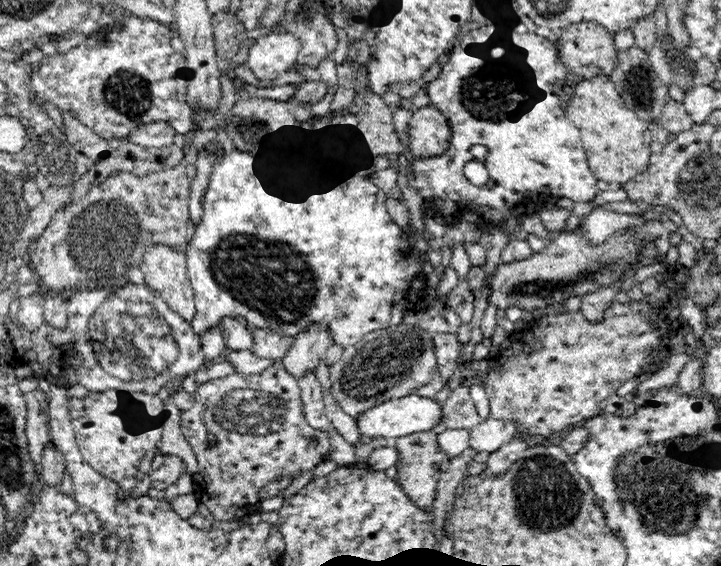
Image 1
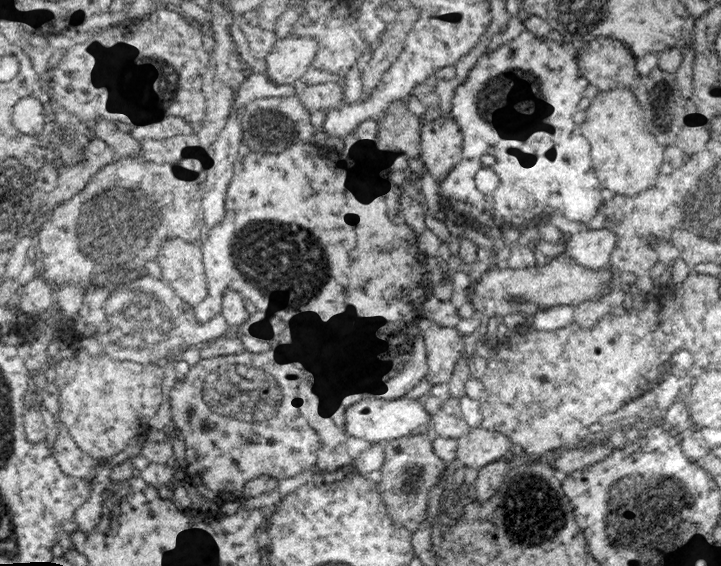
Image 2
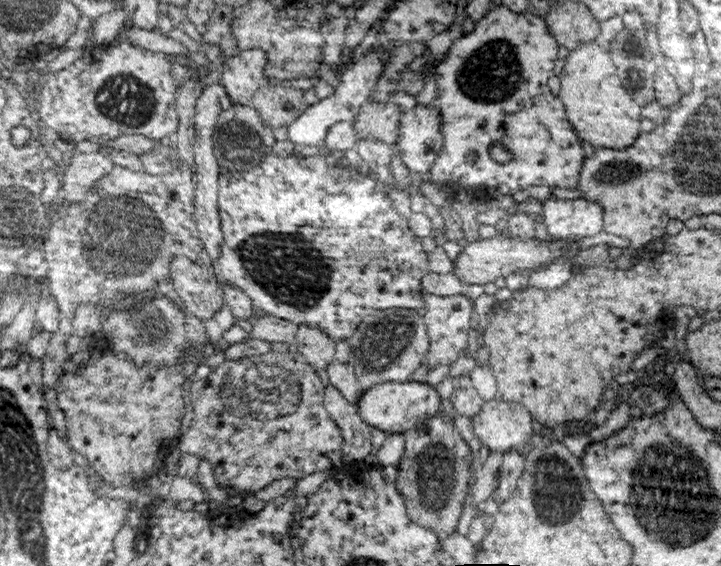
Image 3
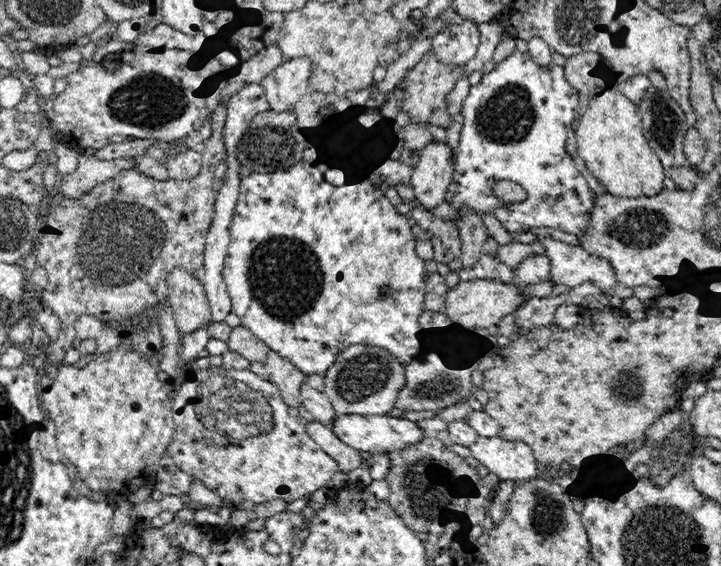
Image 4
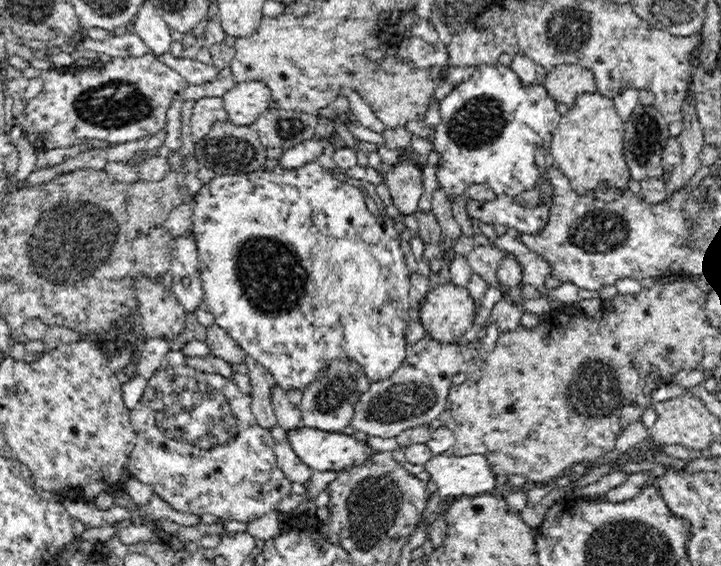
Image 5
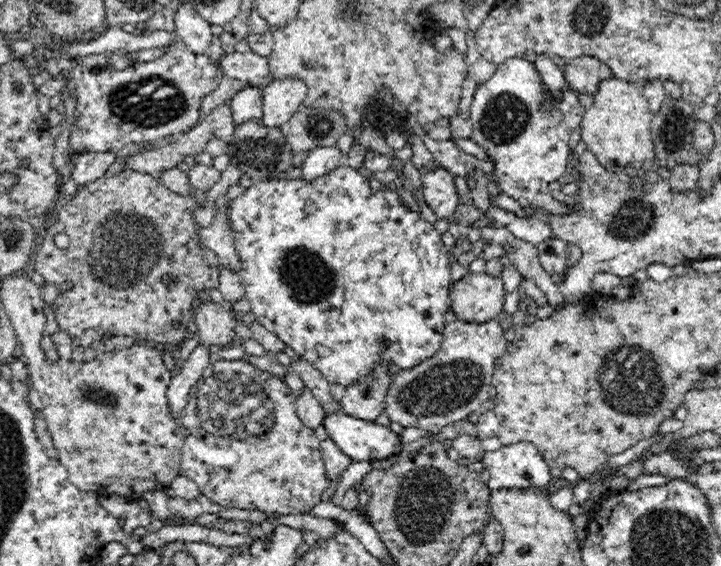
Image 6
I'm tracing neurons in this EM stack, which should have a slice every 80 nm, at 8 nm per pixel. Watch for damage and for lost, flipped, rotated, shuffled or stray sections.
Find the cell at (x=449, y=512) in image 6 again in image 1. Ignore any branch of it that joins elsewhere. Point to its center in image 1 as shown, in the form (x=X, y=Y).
(x=420, y=461)

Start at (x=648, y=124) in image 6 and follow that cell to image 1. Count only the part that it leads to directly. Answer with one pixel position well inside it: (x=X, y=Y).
(x=617, y=141)

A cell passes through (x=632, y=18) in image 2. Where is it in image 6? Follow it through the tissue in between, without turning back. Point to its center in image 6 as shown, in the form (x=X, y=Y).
(x=709, y=59)

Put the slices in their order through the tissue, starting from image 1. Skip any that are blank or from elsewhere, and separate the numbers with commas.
1, 2, 3, 4, 5, 6

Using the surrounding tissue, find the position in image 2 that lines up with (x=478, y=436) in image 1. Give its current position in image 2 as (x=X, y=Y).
(x=466, y=446)

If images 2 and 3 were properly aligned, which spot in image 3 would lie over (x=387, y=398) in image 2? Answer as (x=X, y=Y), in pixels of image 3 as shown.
(x=403, y=377)

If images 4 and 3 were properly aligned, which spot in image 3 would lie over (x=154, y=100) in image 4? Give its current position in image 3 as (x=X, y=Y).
(x=131, y=98)

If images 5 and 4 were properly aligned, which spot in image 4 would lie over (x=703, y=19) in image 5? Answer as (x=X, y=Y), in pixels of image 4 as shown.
(x=708, y=6)

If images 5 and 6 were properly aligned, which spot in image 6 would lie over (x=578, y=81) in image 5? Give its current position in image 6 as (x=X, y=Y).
(x=599, y=70)

